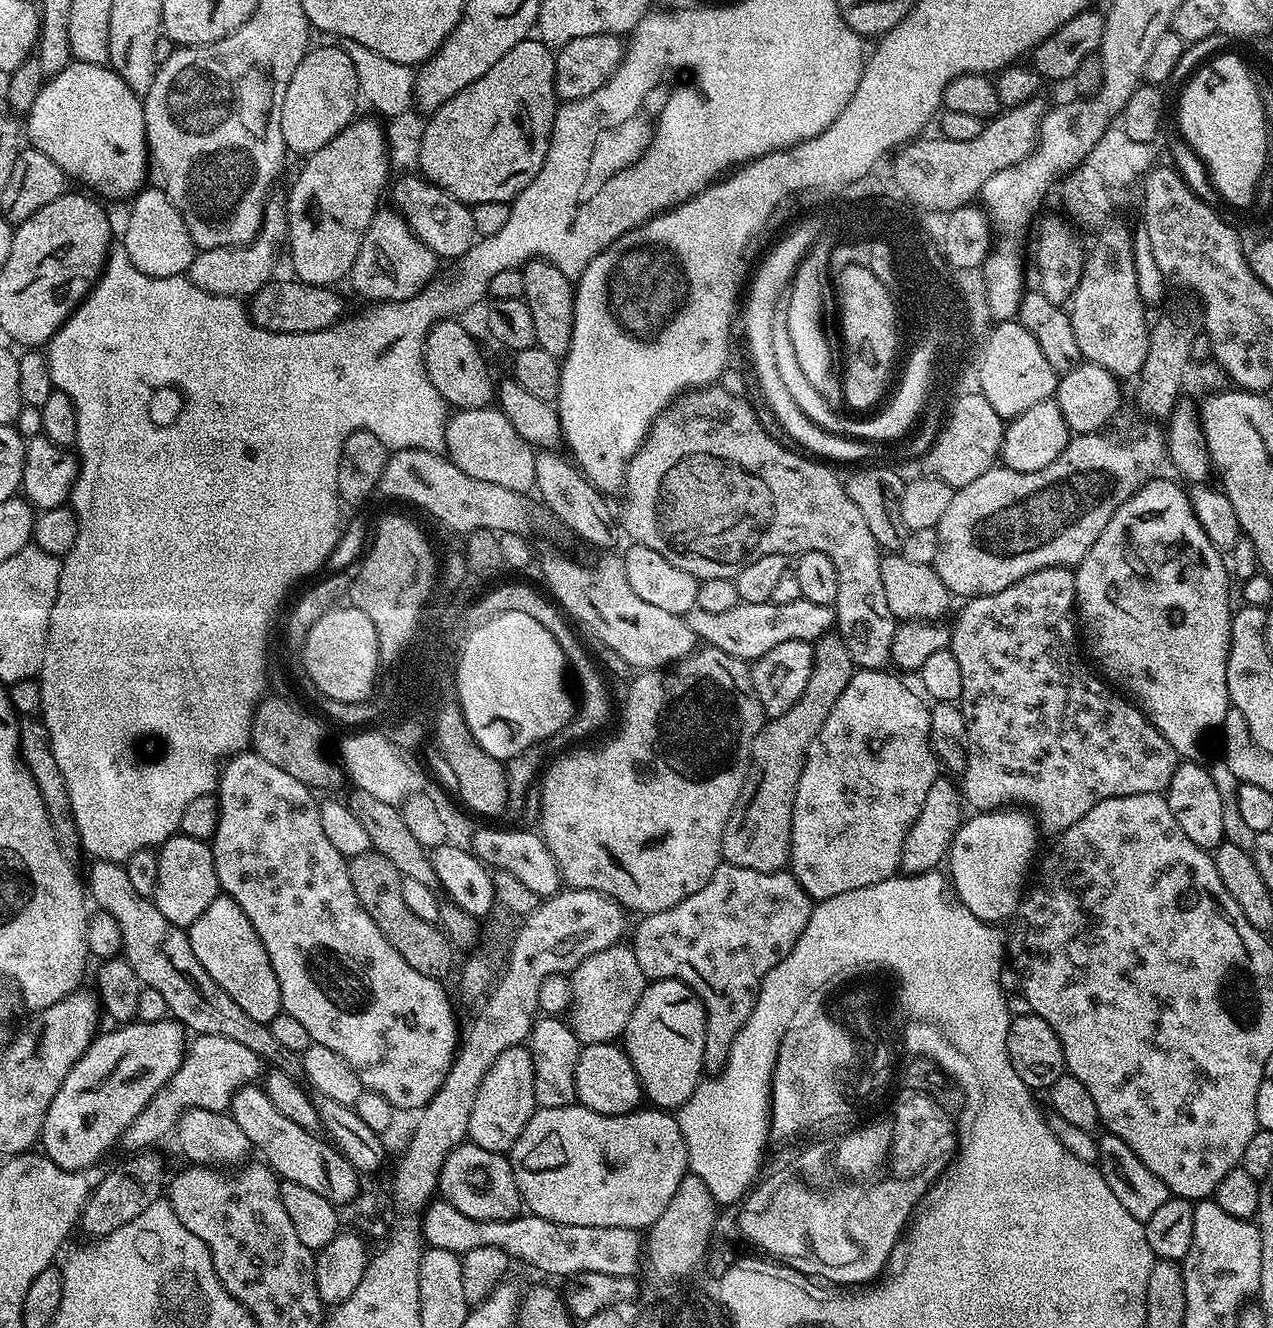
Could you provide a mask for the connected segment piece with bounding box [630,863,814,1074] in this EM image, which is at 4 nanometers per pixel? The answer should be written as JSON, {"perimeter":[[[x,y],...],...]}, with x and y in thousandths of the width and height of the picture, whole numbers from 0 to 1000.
{"perimeter":[[[566,650],[566,653],[561,655],[561,658],[555,664],[555,667],[551,667],[551,670],[548,670],[548,673],[542,673],[542,676],[533,679],[533,682],[526,682],[526,685],[520,685],[517,688],[511,688],[504,692],[504,694],[500,697],[496,708],[495,705],[495,713],[498,715],[498,721],[501,721],[501,727],[504,727],[506,736],[510,739],[535,738],[539,742],[542,742],[544,748],[551,755],[553,766],[555,767],[552,795],[552,806],[554,808],[562,809],[568,804],[569,800],[573,794],[573,788],[577,785],[580,776],[583,776],[586,767],[589,767],[591,758],[594,754],[594,747],[597,744],[597,740],[600,739],[601,733],[605,730],[608,730],[608,727],[611,727],[611,724],[614,724],[614,721],[617,721],[617,718],[621,718],[624,709],[627,709],[630,700],[633,700],[633,694],[636,694],[636,688],[639,683],[639,678],[638,675],[633,673],[633,670],[630,670],[630,667],[626,664],[621,656],[596,657],[595,655],[586,655],[583,652]]]}

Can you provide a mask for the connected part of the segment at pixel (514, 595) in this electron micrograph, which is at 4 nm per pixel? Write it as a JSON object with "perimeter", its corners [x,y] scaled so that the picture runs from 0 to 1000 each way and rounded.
{"perimeter":[[[393,440],[390,443],[385,444],[381,449],[373,450],[370,453],[371,460],[368,461],[368,468],[370,468],[370,470],[377,470],[391,462],[401,462],[401,459],[407,459],[407,462],[414,462],[416,465],[419,465],[419,468],[429,471],[429,474],[435,477],[435,483],[438,483],[449,508],[449,506],[452,508],[456,524],[454,521],[454,532],[451,536],[451,545],[456,547],[457,553],[462,554],[464,551],[470,550],[477,544],[478,538],[481,536],[481,530],[478,528],[478,518],[474,516],[471,505],[465,501],[461,489],[456,486],[455,480],[446,474],[447,468],[441,463],[441,459],[427,445],[424,446],[420,446],[415,440]]]}

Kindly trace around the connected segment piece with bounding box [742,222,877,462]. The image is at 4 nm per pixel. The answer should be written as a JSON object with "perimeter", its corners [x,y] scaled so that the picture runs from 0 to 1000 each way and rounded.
{"perimeter":[[[635,167],[625,172],[620,176],[619,180],[613,181],[606,187],[606,191],[601,194],[593,203],[590,209],[589,214],[591,218],[588,220],[588,227],[584,227],[583,238],[584,235],[584,253],[588,255],[588,268],[591,270],[591,277],[594,279],[594,286],[597,288],[597,295],[600,297],[600,301],[603,303],[605,309],[610,313],[611,319],[616,322],[616,325],[622,331],[626,331],[629,334],[628,337],[632,341],[637,342],[641,345],[647,345],[648,347],[654,346],[676,346],[672,348],[682,348],[685,343],[687,342],[689,335],[679,331],[667,330],[665,328],[656,328],[654,325],[646,324],[627,306],[624,303],[624,300],[621,300],[614,285],[611,282],[611,275],[608,270],[607,263],[607,247],[606,241],[608,240],[608,230],[617,222],[619,217],[617,213],[617,209],[619,206],[626,203],[626,199],[629,195],[629,189],[635,184],[636,178],[639,178],[639,174],[642,171],[640,168]]]}

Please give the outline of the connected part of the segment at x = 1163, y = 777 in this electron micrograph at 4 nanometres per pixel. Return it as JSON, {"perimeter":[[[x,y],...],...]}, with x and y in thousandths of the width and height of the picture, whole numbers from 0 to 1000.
{"perimeter":[[[819,428],[806,432],[806,435],[797,438],[797,441],[790,441],[790,444],[784,444],[784,447],[764,449],[758,451],[756,455],[757,459],[752,462],[751,468],[747,468],[746,470],[746,490],[749,492],[749,495],[753,495],[753,502],[756,504],[756,523],[753,529],[756,541],[759,544],[760,553],[759,561],[760,573],[756,582],[756,587],[757,587],[756,599],[759,605],[760,602],[764,610],[778,611],[789,607],[804,607],[812,612],[812,617],[818,627],[832,628],[841,622],[844,622],[844,619],[847,619],[847,616],[850,616],[853,610],[859,610],[859,607],[863,607],[863,604],[869,601],[881,601],[888,598],[914,597],[917,594],[919,586],[922,586],[922,580],[925,575],[922,562],[919,562],[919,559],[913,556],[910,550],[899,540],[899,537],[892,532],[892,529],[887,529],[879,520],[871,517],[860,505],[858,507],[852,501],[852,495],[850,493],[849,486],[848,488],[845,486],[845,473],[847,476],[847,470],[844,466],[845,432],[842,428]]]}

